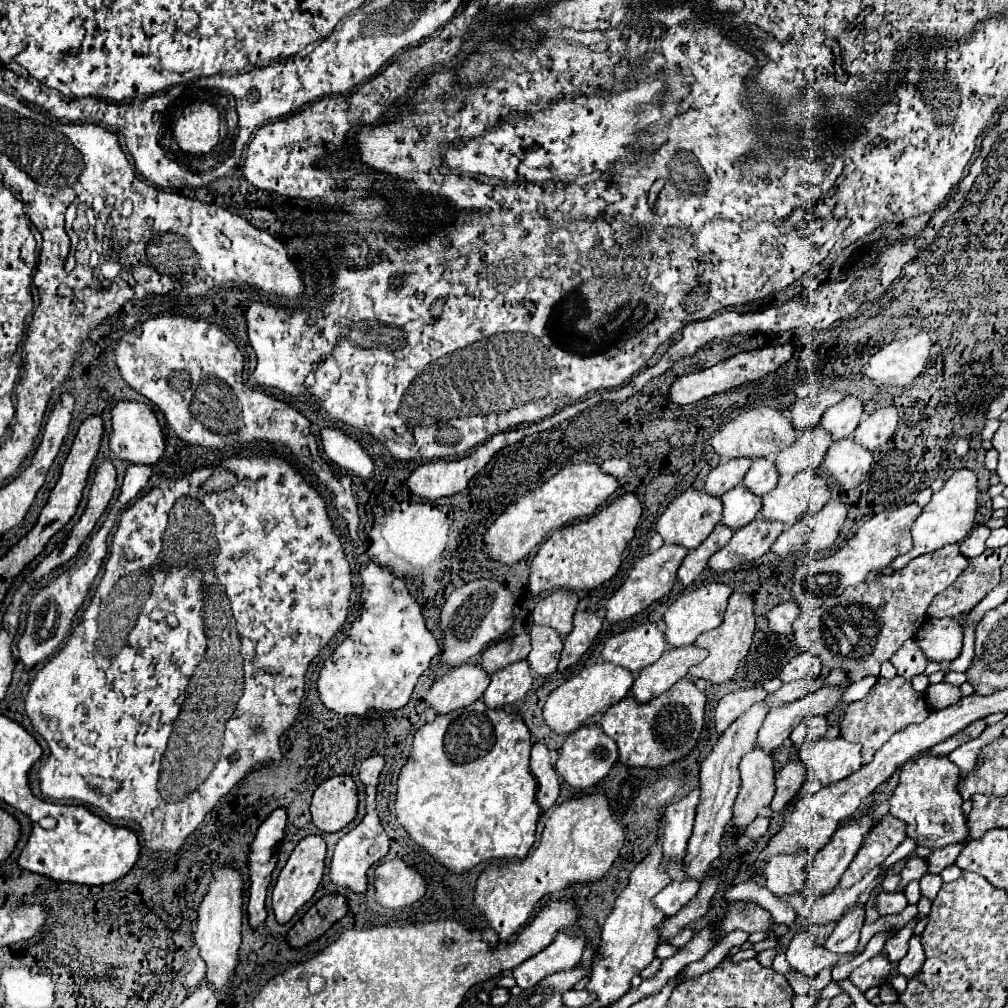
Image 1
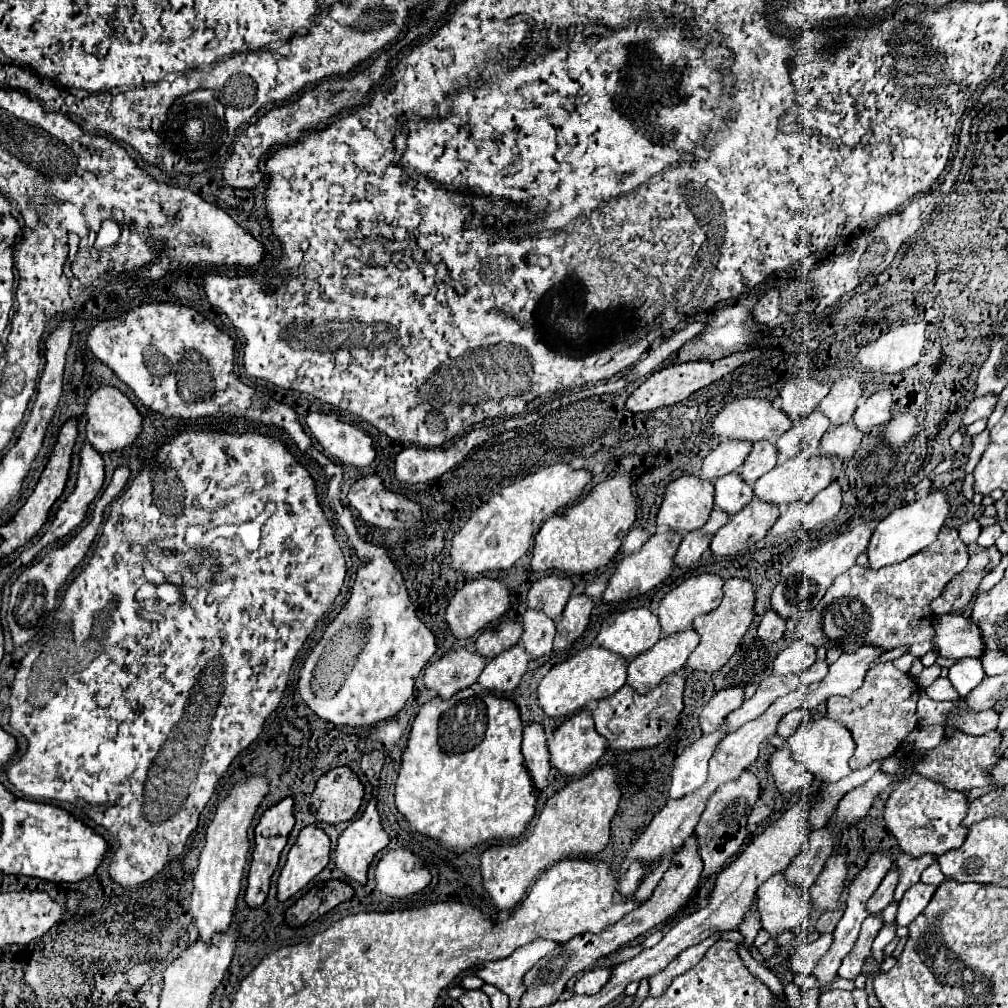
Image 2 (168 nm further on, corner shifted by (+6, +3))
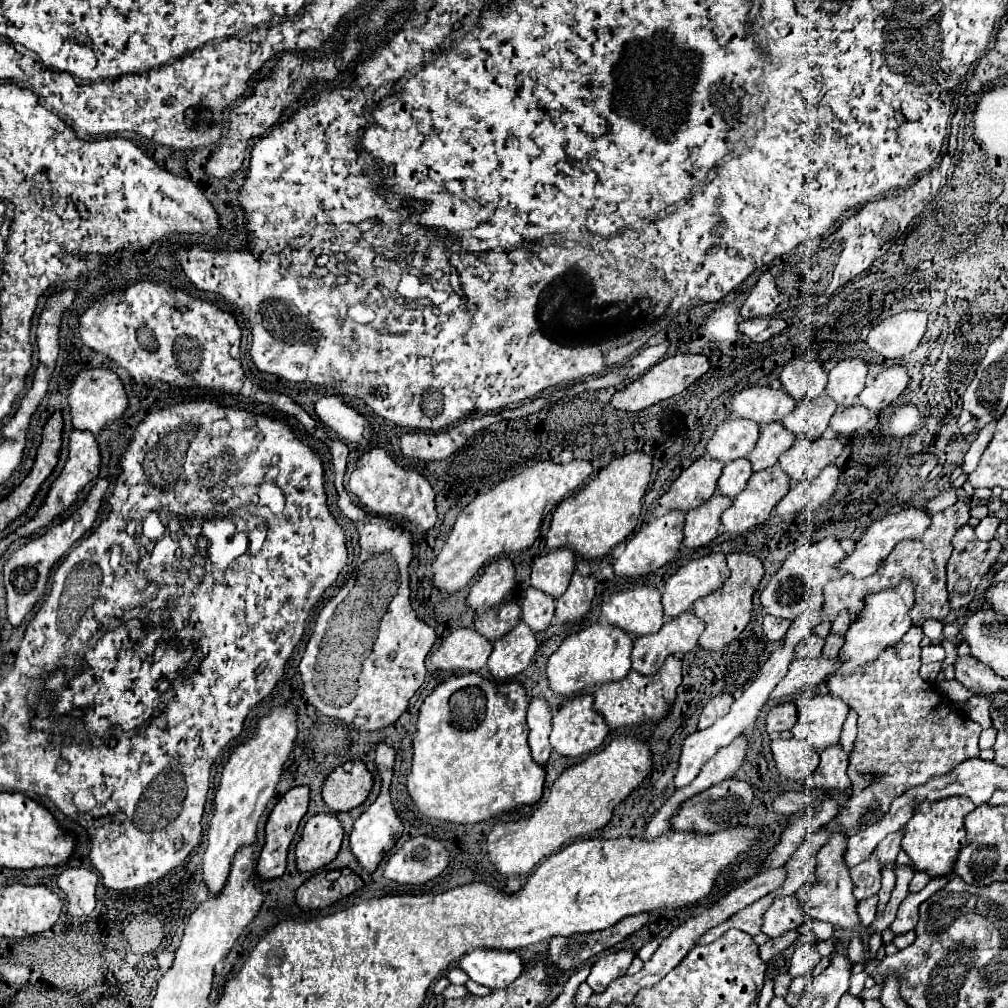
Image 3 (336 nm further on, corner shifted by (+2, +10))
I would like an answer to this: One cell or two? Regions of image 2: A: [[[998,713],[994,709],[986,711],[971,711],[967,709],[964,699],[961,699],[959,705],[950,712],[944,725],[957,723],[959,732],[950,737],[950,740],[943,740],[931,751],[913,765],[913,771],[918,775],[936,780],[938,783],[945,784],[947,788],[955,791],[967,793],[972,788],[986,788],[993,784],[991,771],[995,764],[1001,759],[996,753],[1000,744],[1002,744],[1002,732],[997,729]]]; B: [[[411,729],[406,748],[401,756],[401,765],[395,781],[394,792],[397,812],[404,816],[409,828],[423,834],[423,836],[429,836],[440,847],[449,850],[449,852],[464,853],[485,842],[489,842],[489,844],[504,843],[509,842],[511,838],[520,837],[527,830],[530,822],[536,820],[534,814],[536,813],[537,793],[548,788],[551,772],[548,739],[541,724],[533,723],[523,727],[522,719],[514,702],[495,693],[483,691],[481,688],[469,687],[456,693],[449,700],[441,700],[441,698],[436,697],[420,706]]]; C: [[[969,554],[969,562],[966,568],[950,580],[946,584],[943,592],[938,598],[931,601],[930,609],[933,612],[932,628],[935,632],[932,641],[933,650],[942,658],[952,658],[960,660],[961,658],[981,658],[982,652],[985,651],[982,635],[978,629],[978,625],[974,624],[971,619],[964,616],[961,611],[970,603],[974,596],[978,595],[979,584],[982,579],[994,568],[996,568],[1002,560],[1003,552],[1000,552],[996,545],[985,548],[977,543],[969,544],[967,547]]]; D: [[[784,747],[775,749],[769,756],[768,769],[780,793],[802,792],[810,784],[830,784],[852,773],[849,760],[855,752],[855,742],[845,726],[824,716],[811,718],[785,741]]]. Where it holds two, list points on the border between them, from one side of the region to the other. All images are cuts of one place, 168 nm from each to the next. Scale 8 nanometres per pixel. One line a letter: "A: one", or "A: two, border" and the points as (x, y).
A: two, border (996, 729), (982, 734), (959, 731)
B: two, border (523, 727), (520, 742), (523, 763), (532, 784), (538, 791)
C: two, border (960, 612), (953, 611), (933, 615)
D: two, border (786, 745), (792, 756), (811, 773), (815, 781)

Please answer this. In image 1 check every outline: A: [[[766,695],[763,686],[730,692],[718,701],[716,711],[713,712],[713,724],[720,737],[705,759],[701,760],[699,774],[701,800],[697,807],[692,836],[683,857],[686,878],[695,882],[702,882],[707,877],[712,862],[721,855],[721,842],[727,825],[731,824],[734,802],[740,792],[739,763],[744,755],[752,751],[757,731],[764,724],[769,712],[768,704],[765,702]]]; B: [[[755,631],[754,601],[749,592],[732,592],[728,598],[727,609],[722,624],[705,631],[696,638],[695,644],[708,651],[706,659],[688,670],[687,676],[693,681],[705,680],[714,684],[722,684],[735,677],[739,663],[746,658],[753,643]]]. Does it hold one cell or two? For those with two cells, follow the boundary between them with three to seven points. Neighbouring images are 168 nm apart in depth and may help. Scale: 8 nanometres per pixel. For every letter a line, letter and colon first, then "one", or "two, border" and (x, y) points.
A: two, border (764, 700), (754, 702), (721, 734)
B: one

